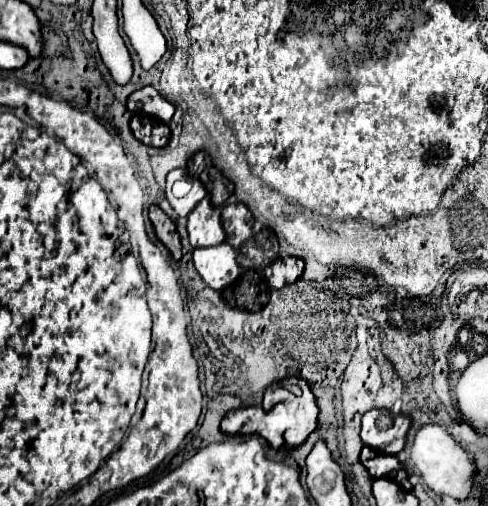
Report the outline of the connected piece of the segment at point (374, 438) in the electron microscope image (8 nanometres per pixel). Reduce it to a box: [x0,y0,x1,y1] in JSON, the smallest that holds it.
[360,409,410,455]

